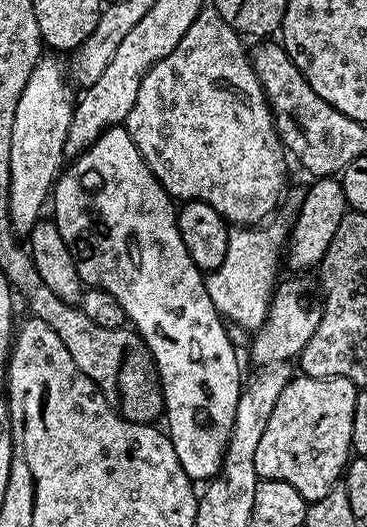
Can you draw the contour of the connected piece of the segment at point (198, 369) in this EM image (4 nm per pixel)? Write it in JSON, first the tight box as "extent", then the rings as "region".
{"extent":[53,125,241,480],"region":[[[126,125],[113,126],[110,130],[106,130],[97,142],[94,142],[82,155],[81,160],[66,167],[55,179],[53,187],[53,206],[55,202],[55,214],[53,221],[57,224],[57,228],[61,232],[61,240],[65,240],[65,244],[69,244],[72,256],[75,257],[77,264],[77,272],[81,276],[81,280],[88,287],[96,286],[105,292],[113,295],[113,300],[117,300],[121,304],[121,308],[125,308],[128,323],[137,331],[143,340],[143,345],[147,351],[151,353],[151,360],[154,369],[159,375],[159,385],[163,391],[163,409],[165,411],[166,433],[169,435],[173,448],[177,452],[177,460],[181,460],[181,468],[185,468],[185,472],[192,480],[210,480],[216,475],[220,468],[223,467],[223,459],[227,453],[227,441],[231,439],[231,429],[235,423],[237,416],[237,400],[239,399],[239,391],[241,389],[241,381],[239,382],[239,358],[237,348],[233,345],[227,335],[228,327],[225,325],[224,319],[210,299],[209,292],[206,290],[204,271],[197,268],[197,264],[193,264],[193,260],[189,256],[189,252],[185,248],[185,244],[181,240],[181,232],[179,231],[179,220],[177,217],[177,206],[166,188],[155,179],[155,173],[152,172],[145,164],[145,160],[141,156],[141,152],[137,148],[137,144],[133,144],[133,140],[129,136]]]}

